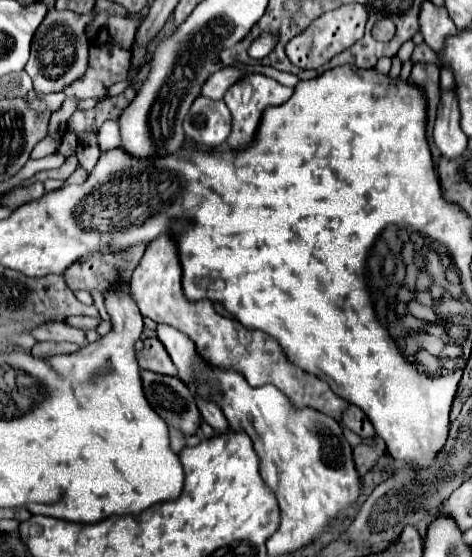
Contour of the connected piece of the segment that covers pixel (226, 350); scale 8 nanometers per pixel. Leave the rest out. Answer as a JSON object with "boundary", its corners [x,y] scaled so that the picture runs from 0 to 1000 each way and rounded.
{"boundary":[[[339,422],[314,436],[297,476],[280,490],[280,530],[297,551],[301,569],[318,569],[331,580],[352,580],[394,598],[424,637],[449,648],[462,659],[483,659],[508,666],[534,695],[551,695],[564,688],[585,691],[597,706],[614,713],[614,720],[631,731],[661,731],[682,741],[695,741],[712,756],[720,756],[720,741],[733,734],[733,720],[695,695],[691,684],[644,670],[623,659],[593,630],[593,619],[568,601],[542,601],[525,594],[496,573],[479,573],[453,558],[453,544],[432,540],[398,540],[386,522],[386,476],[377,465],[377,440],[360,422]]]}

